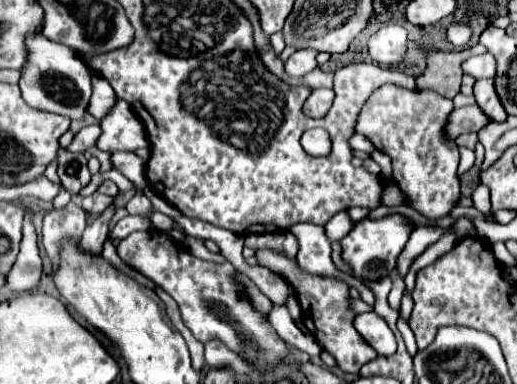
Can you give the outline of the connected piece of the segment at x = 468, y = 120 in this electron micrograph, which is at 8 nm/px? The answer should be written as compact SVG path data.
M469 105L469 107L461 107L461 109L453 109L447 117L445 123L445 135L455 141L459 135L469 133L469 131L479 131L485 123L487 123L487 115L477 107L477 105Z

